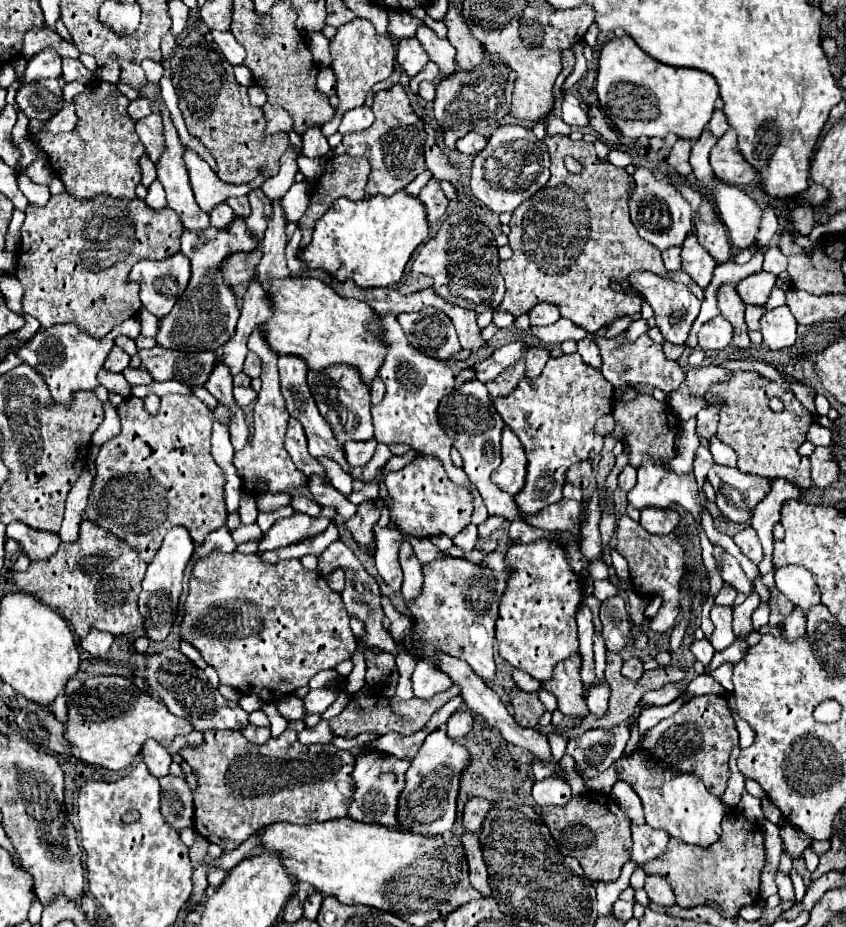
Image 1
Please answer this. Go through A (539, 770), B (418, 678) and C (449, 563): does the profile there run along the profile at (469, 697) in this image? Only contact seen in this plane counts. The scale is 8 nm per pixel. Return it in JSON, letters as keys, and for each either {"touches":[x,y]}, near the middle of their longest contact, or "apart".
{"A":{"touches":[545,763]},"B":{"touches":[447,674]},"C":{"touches":[465,662]}}

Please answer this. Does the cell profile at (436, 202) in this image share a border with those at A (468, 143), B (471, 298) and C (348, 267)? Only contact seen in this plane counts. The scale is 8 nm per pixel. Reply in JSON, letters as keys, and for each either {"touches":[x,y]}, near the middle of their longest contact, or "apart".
{"A":"apart","B":{"touches":[446,211]},"C":{"touches":[425,209]}}

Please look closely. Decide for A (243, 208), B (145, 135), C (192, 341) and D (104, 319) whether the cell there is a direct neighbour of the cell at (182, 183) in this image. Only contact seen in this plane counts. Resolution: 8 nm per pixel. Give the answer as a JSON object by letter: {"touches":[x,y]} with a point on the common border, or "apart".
{"A":"apart","B":{"touches":[162,137]},"C":{"touches":[197,230]},"D":{"touches":[178,216]}}

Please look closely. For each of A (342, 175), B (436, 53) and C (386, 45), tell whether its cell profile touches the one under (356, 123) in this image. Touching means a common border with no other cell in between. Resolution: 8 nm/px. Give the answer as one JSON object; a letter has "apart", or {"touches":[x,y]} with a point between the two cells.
{"A":"apart","B":"apart","C":{"touches":[345,113]}}

